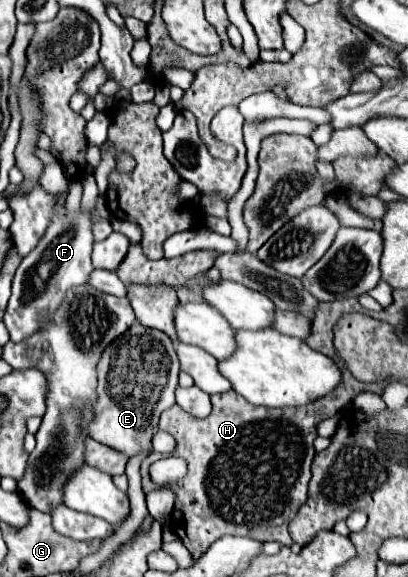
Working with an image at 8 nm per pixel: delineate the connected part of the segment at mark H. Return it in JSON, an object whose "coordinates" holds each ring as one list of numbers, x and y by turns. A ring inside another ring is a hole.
{"coordinates":[[355,297,333,303,319,303,319,311,315,311,313,333,307,339,307,345,333,357,343,371,341,385,315,403,295,409,267,409,251,405,247,399,229,391,223,395,211,395,213,411,205,419,187,415,179,405,173,405,161,413,159,429,169,431,177,439,173,455,187,461,187,475,173,485,177,493,173,519,177,521,177,529,183,529,175,533,191,551,191,555,203,555,209,545,223,535,243,535,291,545,287,525,297,509,307,501,307,483,311,479,311,463,315,457,313,441,317,439,317,425,323,419,339,413,359,393,373,391,381,395,383,391,383,385,379,383,363,385,357,381,351,371,347,371,345,363,337,357,331,329,335,321,349,311,364,311]]}

